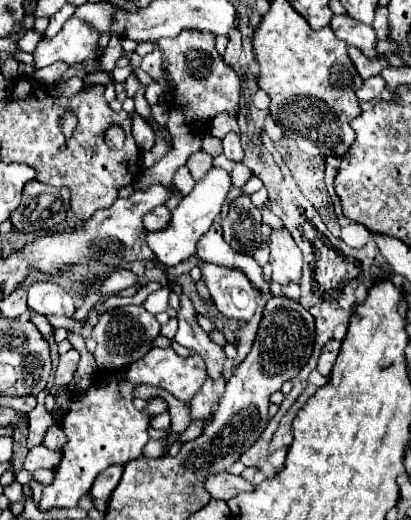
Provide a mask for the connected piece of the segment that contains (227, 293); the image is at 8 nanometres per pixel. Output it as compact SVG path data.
M195 254L177 266L169 267L167 276L178 277L195 266L200 267L202 279L214 299L214 305L224 317L242 321L242 323L246 323L254 317L256 293L254 293L250 281L246 281L246 277L242 277L242 273L238 273L238 269L222 269L218 265L204 263Z

